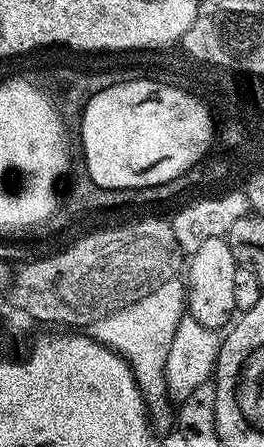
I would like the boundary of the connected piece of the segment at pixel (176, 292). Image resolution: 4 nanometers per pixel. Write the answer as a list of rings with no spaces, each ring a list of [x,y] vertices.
[[[174,276],[153,291],[149,291],[149,295],[129,303],[123,309],[108,312],[93,326],[95,340],[121,355],[129,363],[137,387],[147,401],[150,416],[156,422],[167,417],[169,396],[165,379],[166,355],[169,353],[174,331],[185,316],[186,307],[187,290],[184,282],[178,276]]]

